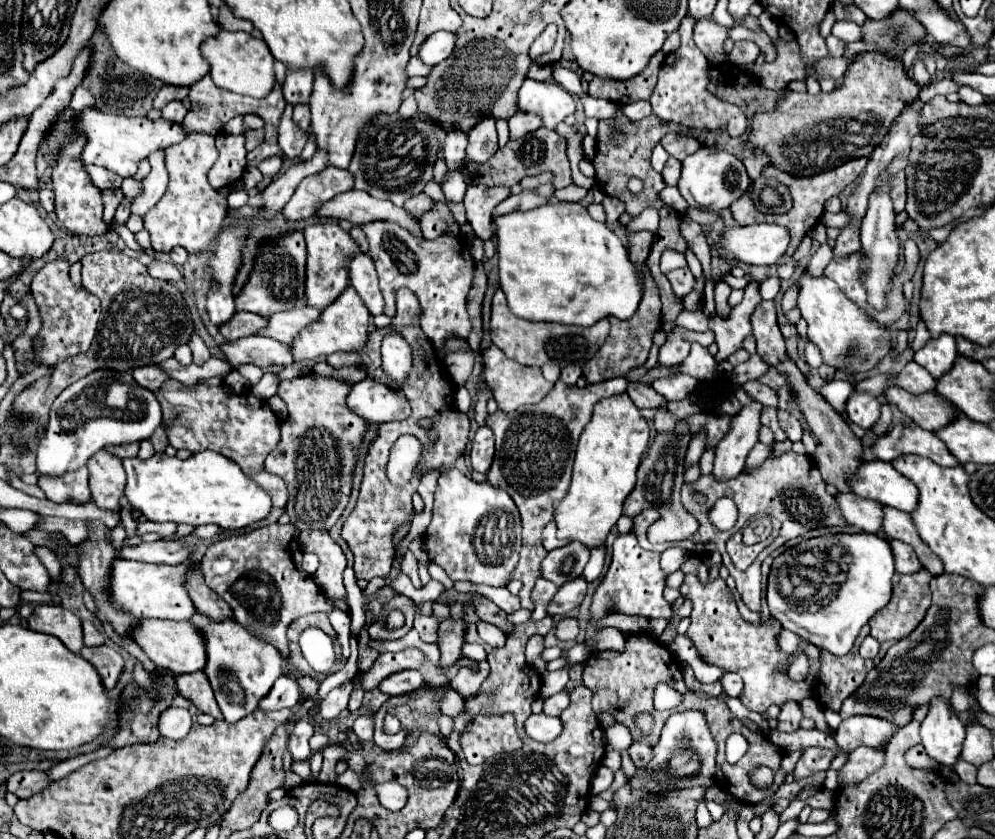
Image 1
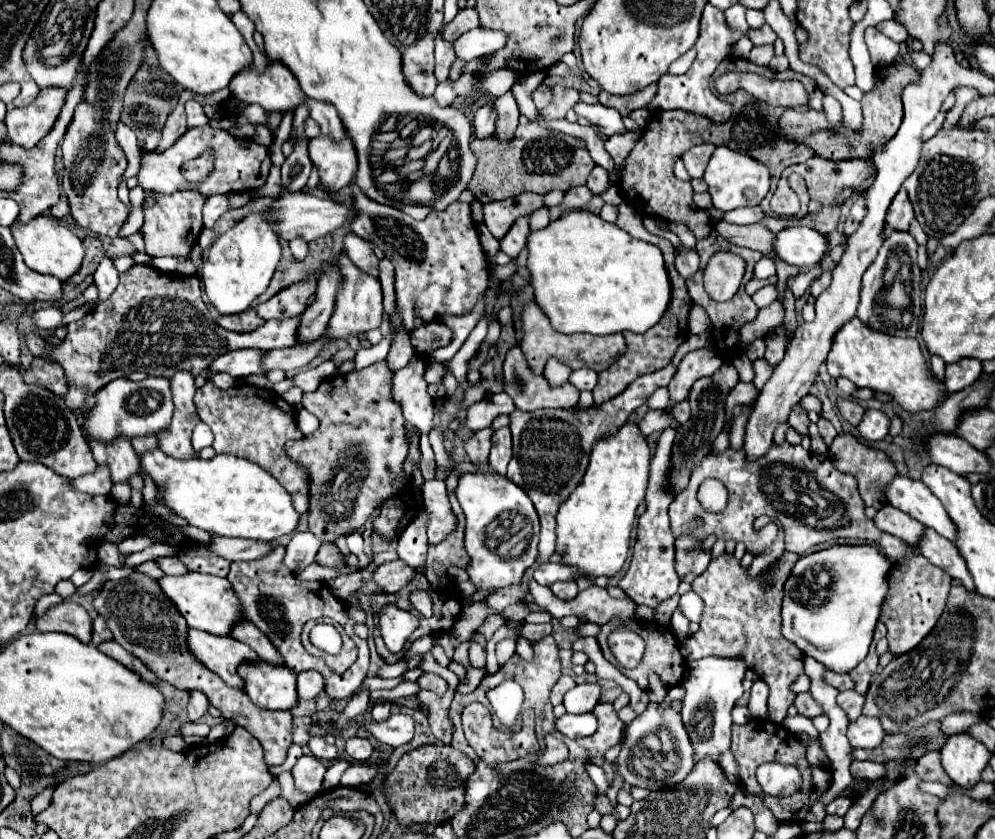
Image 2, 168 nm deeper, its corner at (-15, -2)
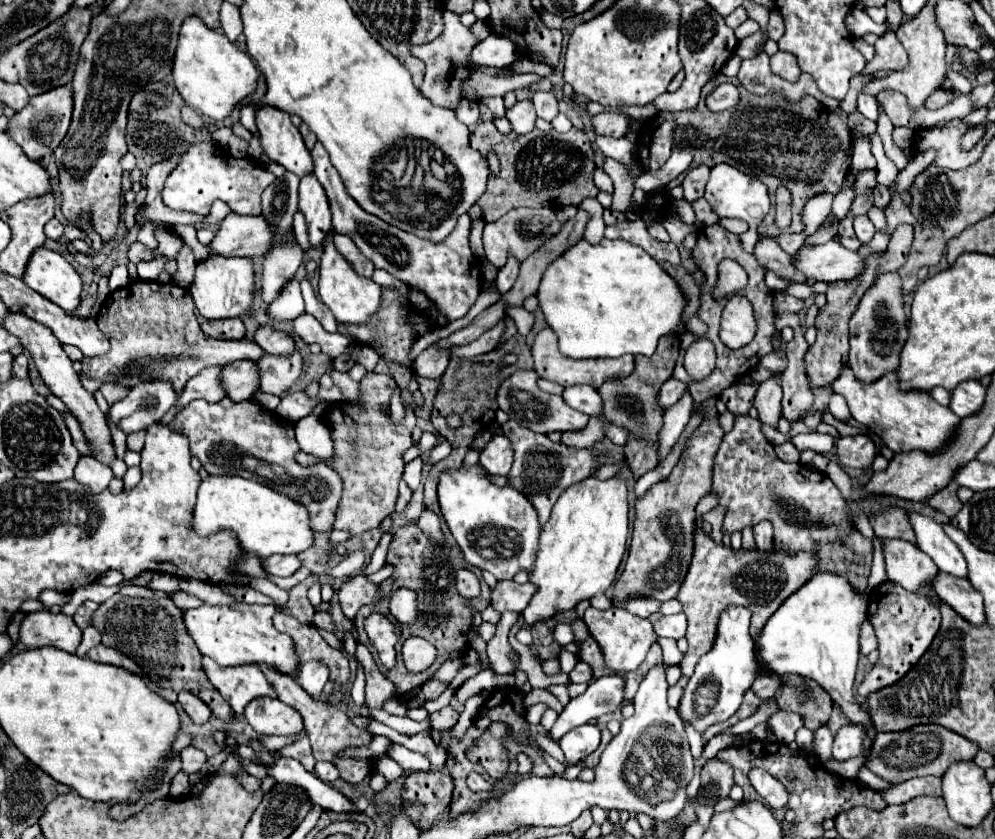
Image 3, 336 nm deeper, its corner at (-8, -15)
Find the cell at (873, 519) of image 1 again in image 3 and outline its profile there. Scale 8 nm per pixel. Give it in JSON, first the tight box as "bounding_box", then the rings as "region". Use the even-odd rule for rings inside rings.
{"bounding_box":[883,538,937,592],"region":[[[883,538],[883,554],[887,566],[887,578],[899,586],[915,592],[919,584],[931,584],[937,574],[933,560],[921,552],[915,544],[899,538]]]}

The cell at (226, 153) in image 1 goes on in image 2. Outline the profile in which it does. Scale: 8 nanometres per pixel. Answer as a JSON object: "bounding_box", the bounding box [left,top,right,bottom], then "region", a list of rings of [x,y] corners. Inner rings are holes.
{"bounding_box":[138,125,272,195],"region":[[[210,125],[204,127],[194,127],[188,129],[166,153],[158,155],[154,151],[142,153],[142,167],[138,171],[138,183],[146,191],[158,191],[158,193],[176,193],[176,191],[186,191],[192,187],[188,181],[184,181],[182,175],[182,165],[190,159],[196,159],[204,155],[206,151],[214,151],[214,169],[212,173],[196,185],[196,189],[202,195],[216,195],[216,193],[238,193],[238,191],[254,191],[266,183],[268,171],[272,167],[270,153],[266,147],[258,145],[254,139],[234,139],[228,131],[224,129],[214,129]]]}

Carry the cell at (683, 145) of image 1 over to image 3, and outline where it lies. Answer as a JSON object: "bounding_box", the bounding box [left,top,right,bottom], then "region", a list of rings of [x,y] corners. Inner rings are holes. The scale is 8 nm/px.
{"bounding_box":[683,164,709,202],"region":[[[701,164],[697,168],[691,168],[687,172],[687,176],[683,180],[683,190],[685,190],[685,200],[687,202],[693,202],[693,200],[703,196],[707,178],[709,178],[709,166],[705,166],[705,164]]]}

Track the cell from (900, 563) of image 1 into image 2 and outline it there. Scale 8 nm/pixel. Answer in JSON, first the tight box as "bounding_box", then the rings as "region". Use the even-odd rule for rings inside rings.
{"bounding_box":[670,445,914,561],"region":[[[772,445],[766,455],[748,463],[744,459],[744,449],[726,449],[720,453],[708,453],[690,475],[688,487],[682,495],[676,495],[670,505],[670,523],[674,537],[678,535],[696,535],[698,539],[706,539],[708,535],[734,539],[736,543],[746,543],[746,550],[752,547],[752,523],[760,515],[768,515],[772,519],[780,519],[784,527],[784,543],[786,551],[806,553],[812,545],[832,541],[838,537],[844,539],[864,539],[876,547],[886,557],[894,561],[914,557],[914,551],[906,547],[900,539],[880,531],[872,519],[864,515],[864,501],[860,499],[856,479],[852,475],[844,475],[836,471],[830,455],[816,455],[806,451],[802,445]],[[704,479],[718,479],[728,489],[728,505],[722,513],[706,511],[696,493]],[[692,521],[700,521],[700,529],[692,531]]]}

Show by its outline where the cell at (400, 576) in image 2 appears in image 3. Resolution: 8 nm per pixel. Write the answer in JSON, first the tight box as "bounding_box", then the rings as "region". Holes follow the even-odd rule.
{"bounding_box":[339,574,393,618],"region":[[[363,574],[349,578],[339,590],[339,602],[345,616],[353,618],[361,606],[373,604],[381,597],[387,596],[392,590],[392,583],[393,579],[388,578],[381,584],[375,584]]]}

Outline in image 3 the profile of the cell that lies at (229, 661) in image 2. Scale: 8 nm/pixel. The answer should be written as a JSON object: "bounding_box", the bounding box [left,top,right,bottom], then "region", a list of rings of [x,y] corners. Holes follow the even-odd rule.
{"bounding_box":[203,656,275,714],"region":[[[203,656],[203,672],[209,682],[221,692],[235,714],[243,714],[245,706],[259,696],[275,698],[271,684],[265,680],[263,672],[253,664],[241,666],[219,666],[213,658]]]}

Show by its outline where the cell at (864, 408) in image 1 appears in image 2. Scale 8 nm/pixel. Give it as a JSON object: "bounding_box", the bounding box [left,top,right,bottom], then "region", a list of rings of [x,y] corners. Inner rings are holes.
{"bounding_box":[856,409,890,441],"region":[[[868,409],[856,429],[858,435],[866,441],[882,441],[888,435],[888,427],[890,427],[890,419],[882,411]]]}

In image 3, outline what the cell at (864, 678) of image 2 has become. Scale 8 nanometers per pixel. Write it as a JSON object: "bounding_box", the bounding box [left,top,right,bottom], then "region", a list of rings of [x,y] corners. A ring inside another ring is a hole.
{"bounding_box":[861,620,877,654],"region":[[[865,620],[865,626],[861,628],[861,654],[869,654],[877,648],[877,638],[875,638],[875,632],[873,632],[873,626],[869,620]]]}

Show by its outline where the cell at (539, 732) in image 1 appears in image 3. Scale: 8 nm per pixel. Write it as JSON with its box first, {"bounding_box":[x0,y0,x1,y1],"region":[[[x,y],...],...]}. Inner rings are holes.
{"bounding_box":[559,724,601,764],"region":[[[583,724],[583,726],[567,732],[559,740],[559,746],[565,752],[565,758],[571,764],[577,764],[579,760],[585,760],[585,756],[589,756],[593,750],[597,750],[599,738],[601,738],[601,732],[597,726]]]}

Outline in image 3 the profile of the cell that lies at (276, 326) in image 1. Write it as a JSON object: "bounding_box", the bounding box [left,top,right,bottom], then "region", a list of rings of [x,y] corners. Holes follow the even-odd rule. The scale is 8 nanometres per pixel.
{"bounding_box":[81,280,265,396],"region":[[[135,280],[119,288],[103,302],[103,330],[111,344],[109,352],[93,358],[83,358],[81,384],[97,392],[103,384],[113,382],[133,388],[141,382],[167,380],[177,396],[181,396],[189,378],[197,376],[207,366],[227,366],[235,360],[259,360],[265,352],[253,340],[215,340],[203,334],[197,316],[185,312],[195,308],[189,290],[177,284]]]}

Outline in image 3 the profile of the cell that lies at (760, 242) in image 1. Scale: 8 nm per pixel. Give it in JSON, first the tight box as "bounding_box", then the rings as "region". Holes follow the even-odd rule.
{"bounding_box":[793,240,863,282],"region":[[[831,240],[817,246],[801,246],[793,254],[793,266],[811,280],[835,282],[859,276],[863,272],[863,258]]]}

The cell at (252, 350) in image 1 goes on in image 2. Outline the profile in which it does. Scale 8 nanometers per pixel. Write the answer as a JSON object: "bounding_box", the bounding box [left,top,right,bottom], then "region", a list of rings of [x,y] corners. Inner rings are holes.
{"bounding_box":[206,349,264,377],"region":[[[240,349],[230,351],[226,355],[220,355],[220,359],[214,359],[212,365],[206,369],[206,375],[214,373],[228,373],[232,377],[248,377],[252,373],[260,373],[260,359],[264,351],[258,349]]]}

